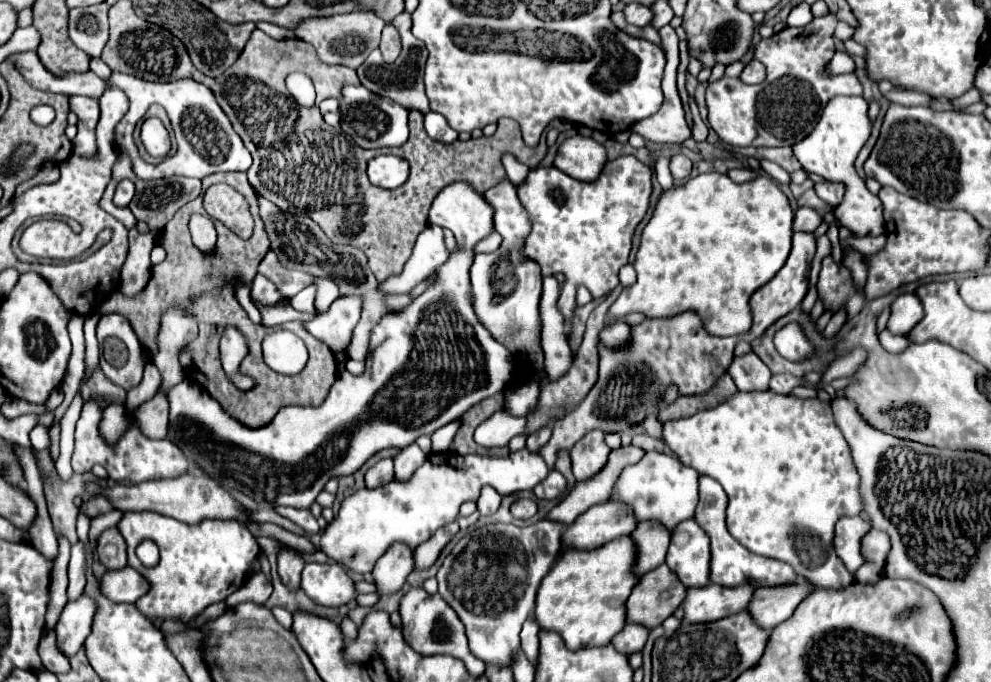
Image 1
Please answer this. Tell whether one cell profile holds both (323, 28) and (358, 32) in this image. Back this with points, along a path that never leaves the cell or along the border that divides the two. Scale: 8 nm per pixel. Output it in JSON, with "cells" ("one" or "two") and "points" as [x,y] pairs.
{"cells":"one","points":[[342,26]]}

